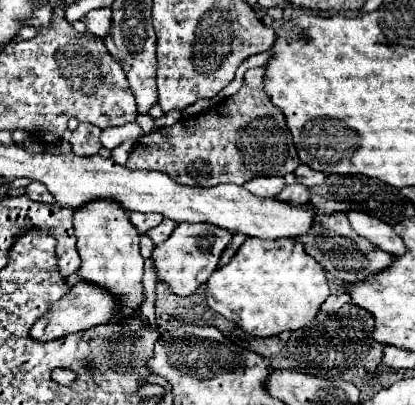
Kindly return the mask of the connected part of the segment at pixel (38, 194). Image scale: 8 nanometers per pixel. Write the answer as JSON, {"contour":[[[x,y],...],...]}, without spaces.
{"contour":[[[32,181],[28,187],[26,187],[26,195],[34,201],[40,201],[40,203],[52,203],[52,193],[48,193],[48,189],[44,189],[44,185]]]}

